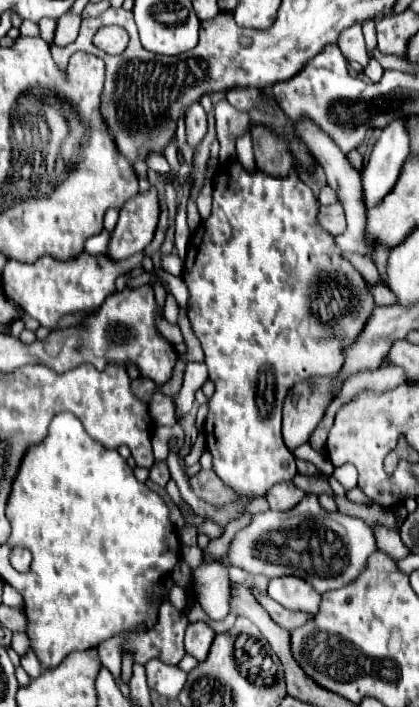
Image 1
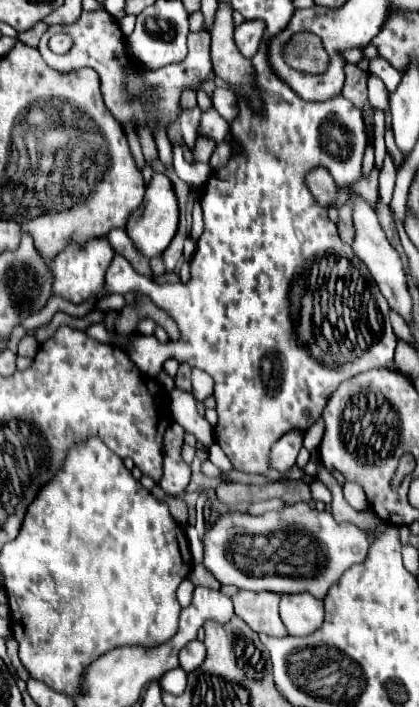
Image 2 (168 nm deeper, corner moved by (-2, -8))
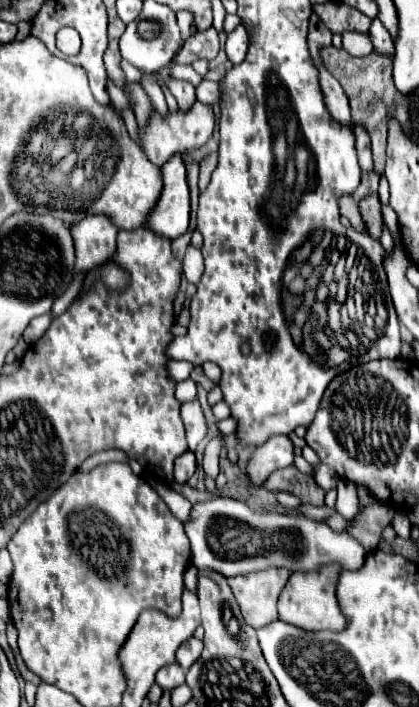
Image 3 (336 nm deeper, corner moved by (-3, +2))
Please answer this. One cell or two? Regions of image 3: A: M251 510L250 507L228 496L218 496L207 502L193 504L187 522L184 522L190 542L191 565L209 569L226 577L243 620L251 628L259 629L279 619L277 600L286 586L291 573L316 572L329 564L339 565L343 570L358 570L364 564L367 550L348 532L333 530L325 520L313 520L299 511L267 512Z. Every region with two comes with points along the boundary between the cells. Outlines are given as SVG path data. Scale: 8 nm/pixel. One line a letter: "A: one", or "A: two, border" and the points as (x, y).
A: two, border (290, 573), (285, 567), (274, 566), (233, 575), (227, 579)

